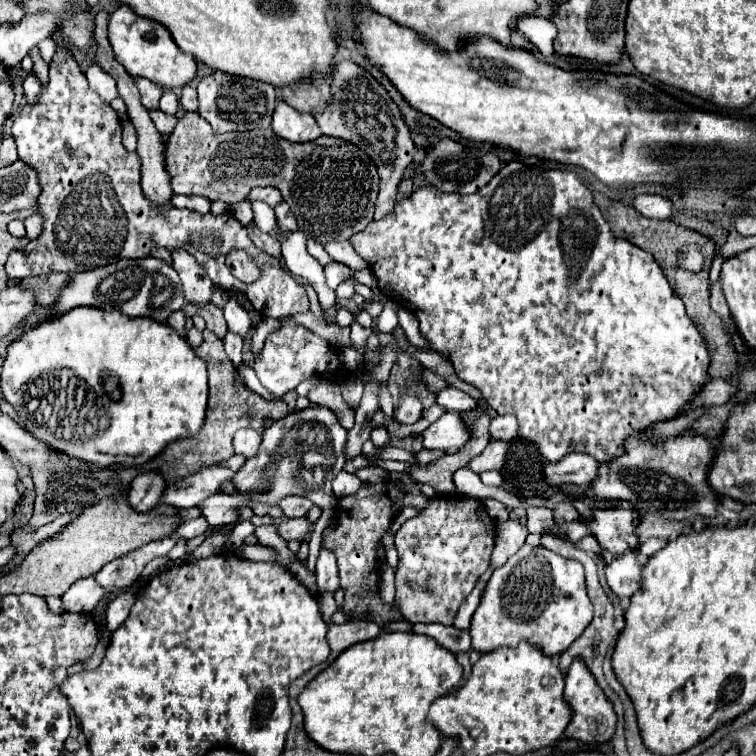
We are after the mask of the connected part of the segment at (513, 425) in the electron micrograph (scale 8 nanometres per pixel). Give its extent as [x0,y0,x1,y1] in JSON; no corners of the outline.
[490,416,518,442]

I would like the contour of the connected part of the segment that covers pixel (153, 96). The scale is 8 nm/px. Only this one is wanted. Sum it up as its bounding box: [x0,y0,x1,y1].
[134,78,162,110]

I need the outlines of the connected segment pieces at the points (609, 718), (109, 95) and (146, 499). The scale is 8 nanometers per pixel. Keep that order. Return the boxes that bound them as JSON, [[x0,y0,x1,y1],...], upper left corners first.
[[564,656,616,742],[86,64,118,102],[128,470,166,512]]

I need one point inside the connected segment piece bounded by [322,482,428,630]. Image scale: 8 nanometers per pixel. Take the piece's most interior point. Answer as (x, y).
(361, 518)

